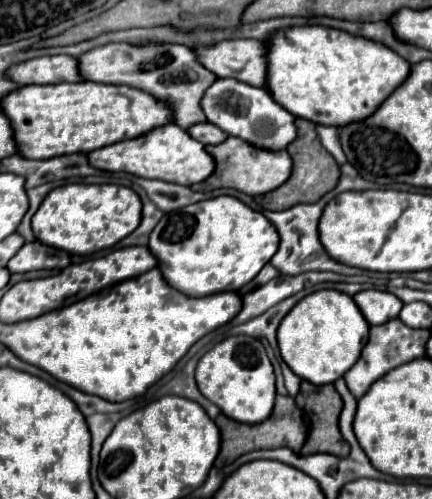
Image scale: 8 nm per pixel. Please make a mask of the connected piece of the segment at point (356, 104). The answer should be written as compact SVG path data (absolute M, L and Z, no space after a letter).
M300 26L286 28L284 34L276 34L268 42L268 90L276 102L280 102L290 114L306 118L314 124L324 126L346 126L352 122L366 120L378 106L408 78L410 62L392 54L386 46L368 42L364 38L352 38L352 34L342 34L334 28L324 26Z

